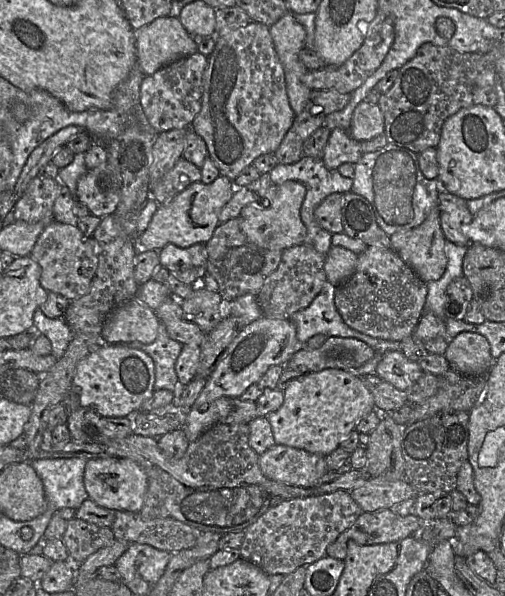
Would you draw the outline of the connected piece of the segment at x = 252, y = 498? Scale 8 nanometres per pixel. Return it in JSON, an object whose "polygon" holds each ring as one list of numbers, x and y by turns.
{"polygon":[[218,423,205,431,198,439,189,443,185,455,180,459,167,457,158,447,158,440,131,434,108,443,81,443,69,440,63,446,54,446,51,451,37,451,36,459,58,457,84,458,128,458,140,465,148,478,148,487,140,515,146,519,174,518,204,532,228,534,243,531,252,525,268,509,296,498,315,495,314,488,292,486,266,477,259,466,259,455,249,445,249,425]]}

